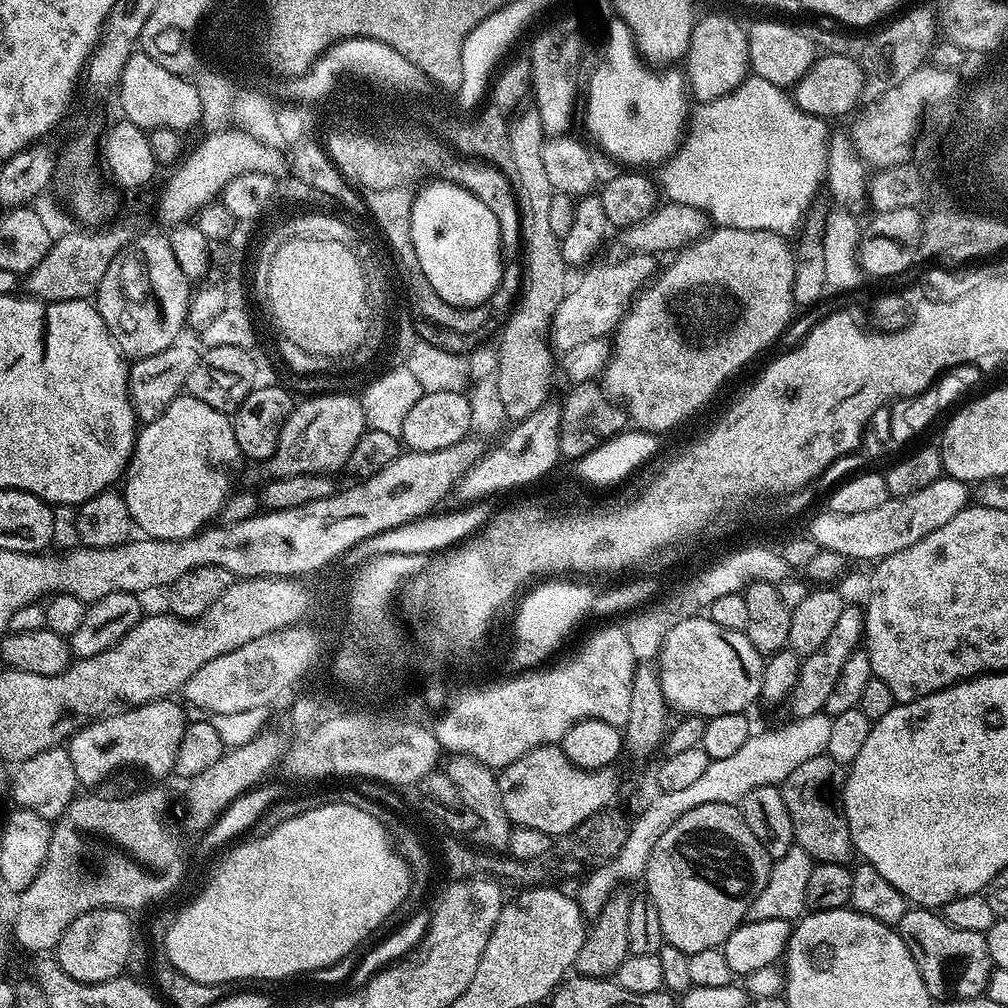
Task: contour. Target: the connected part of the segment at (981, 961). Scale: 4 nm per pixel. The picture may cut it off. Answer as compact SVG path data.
M919 906L909 907L898 931L906 942L918 966L918 974L922 974L922 982L933 1001L972 1000L987 993L988 979L994 965L985 933L955 928L947 923L943 915Z

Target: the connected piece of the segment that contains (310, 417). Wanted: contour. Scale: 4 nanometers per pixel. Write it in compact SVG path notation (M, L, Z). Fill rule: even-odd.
M346 390L309 395L297 403L282 426L278 450L272 455L270 467L276 476L296 474L336 474L350 458L350 450L366 430L364 411L359 399Z

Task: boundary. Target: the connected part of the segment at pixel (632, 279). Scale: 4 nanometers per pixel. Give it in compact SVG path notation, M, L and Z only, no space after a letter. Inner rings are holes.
M634 252L625 257L625 260L616 260L601 268L589 267L589 272L565 291L550 329L550 344L557 353L574 350L574 346L590 342L590 338L604 338L613 333L636 293L656 275L658 264L652 261L655 259L649 253Z

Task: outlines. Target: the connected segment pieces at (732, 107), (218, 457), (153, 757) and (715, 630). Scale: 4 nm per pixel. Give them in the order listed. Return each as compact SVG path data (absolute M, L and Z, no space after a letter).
M749 74L733 92L726 94L717 100L710 100L699 105L700 109L691 113L686 125L686 135L676 152L670 159L659 165L660 180L659 187L662 189L669 201L674 204L685 204L694 206L699 212L704 213L713 225L722 228L741 228L742 230L766 230L767 232L779 232L781 234L795 233L801 227L805 211L813 201L817 199L816 191L821 191L826 180L828 170L828 137L830 128L826 120L816 117L810 113L803 112L789 95L787 91L772 82L766 82L766 78Z
M187 394L174 397L160 417L145 423L136 434L132 461L122 480L122 495L133 525L153 540L185 540L196 535L219 517L233 491L232 479L239 464L242 457L229 413L214 410L214 406L206 406L206 402L198 402L198 398Z
M175 699L151 700L148 704L137 704L113 711L107 716L101 716L83 728L76 729L66 741L70 754L70 762L74 762L74 774L81 785L100 784L111 772L119 768L141 768L152 776L169 775L174 766L174 758L178 752L178 742L182 740L182 730L186 723L186 715L175 704Z
M704 614L687 617L669 630L659 648L658 669L667 707L672 710L677 708L680 714L705 718L718 714L747 713L748 707L760 700L764 662L765 657L750 646L747 632L726 630L726 626L718 626L718 622Z

